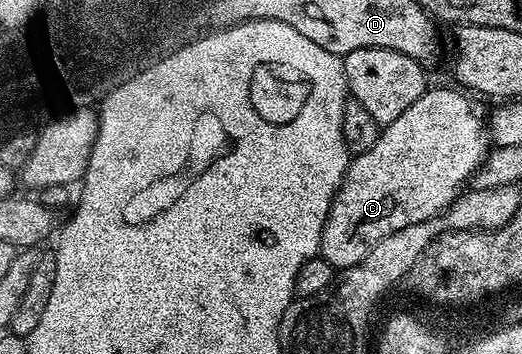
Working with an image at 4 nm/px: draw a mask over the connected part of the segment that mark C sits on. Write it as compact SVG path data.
M435 88L425 90L422 97L414 100L414 104L410 104L410 108L406 108L406 112L402 112L402 116L398 116L398 120L394 120L389 126L381 129L374 148L355 155L349 161L348 171L344 173L340 190L336 193L336 199L332 202L326 224L322 228L322 240L320 241L319 257L328 261L337 271L343 272L349 270L352 266L357 266L370 252L370 248L374 248L374 244L378 244L378 240L386 240L386 236L390 236L402 228L410 228L410 224L422 224L423 222L430 221L431 218L443 214L452 205L455 198L460 197L465 189L464 182L471 183L476 171L484 165L484 159L490 153L490 135L485 115L480 115L479 108L468 99L471 97L467 93L461 92L459 89L456 90L435 90Z

